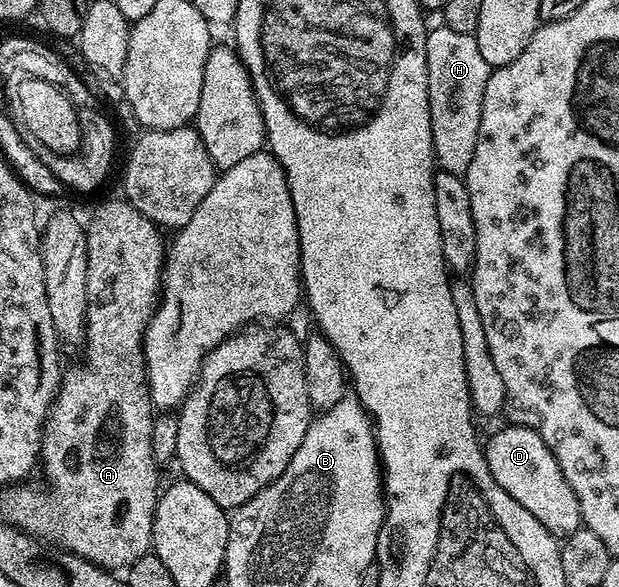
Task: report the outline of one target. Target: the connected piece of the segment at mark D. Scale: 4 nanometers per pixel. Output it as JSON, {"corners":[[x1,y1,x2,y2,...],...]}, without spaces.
{"corners":[[507,425,501,431,496,431,489,437,488,443,483,444,486,465,506,493,522,505,545,527,552,535,567,537,581,530,582,520,580,518,580,506,578,497,574,497,574,489,570,489,570,481,562,473,554,453,529,427,518,427]]}

